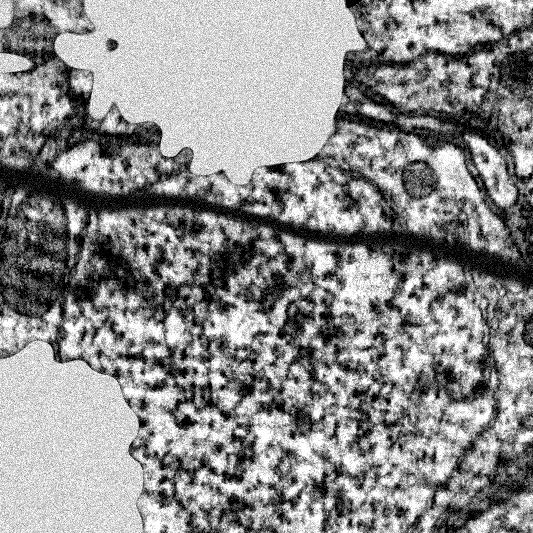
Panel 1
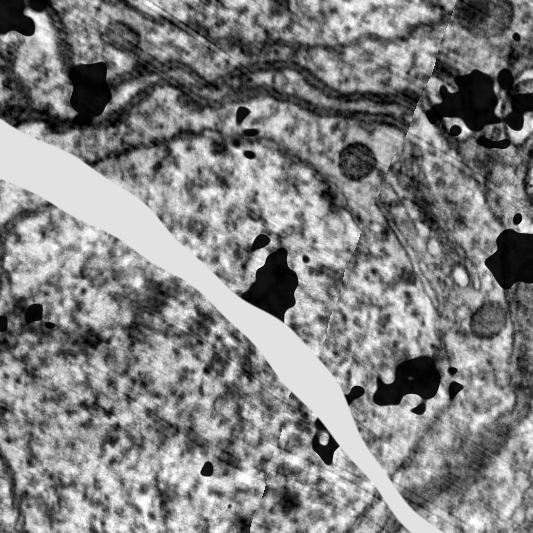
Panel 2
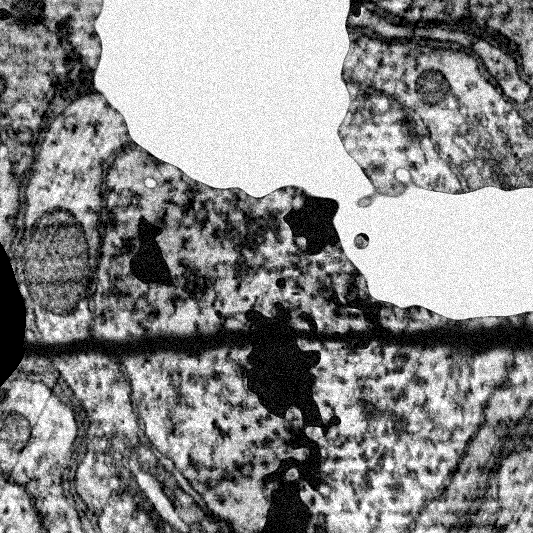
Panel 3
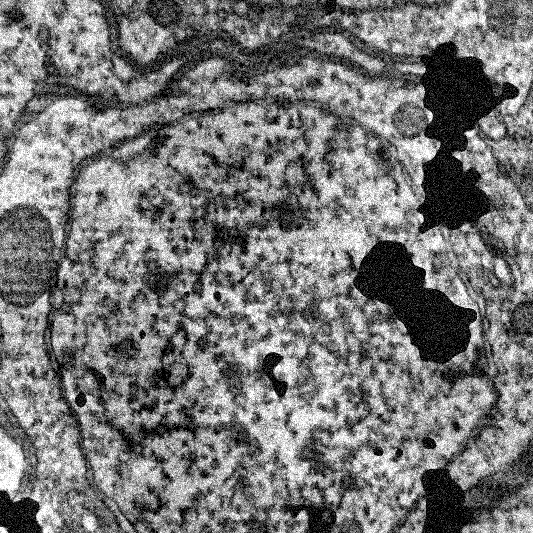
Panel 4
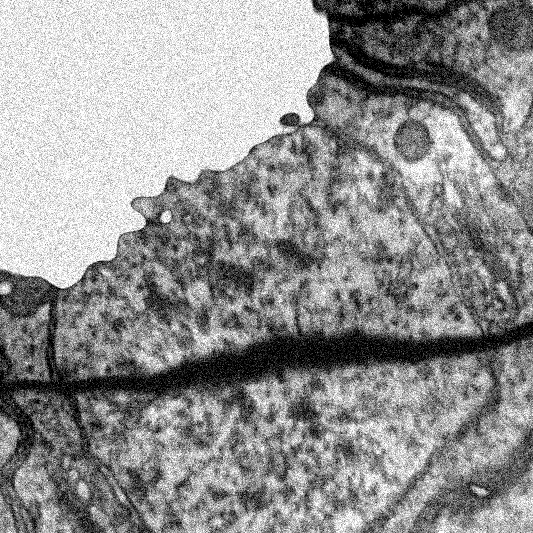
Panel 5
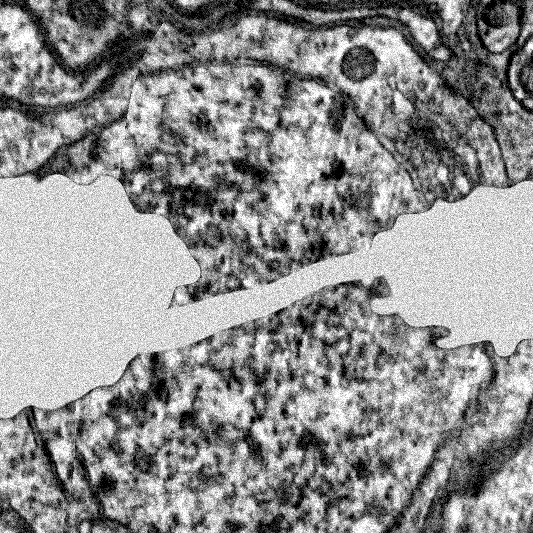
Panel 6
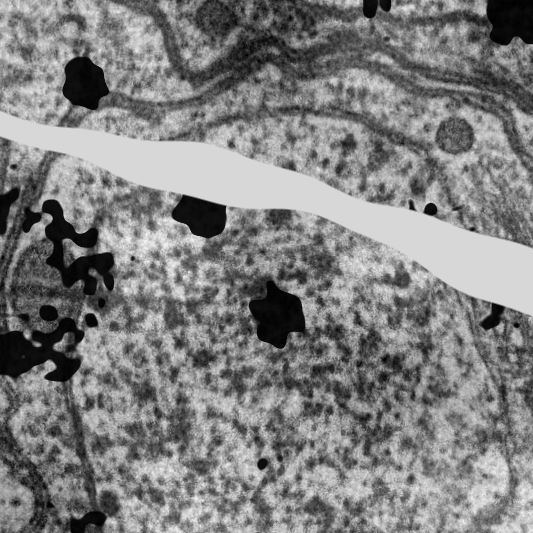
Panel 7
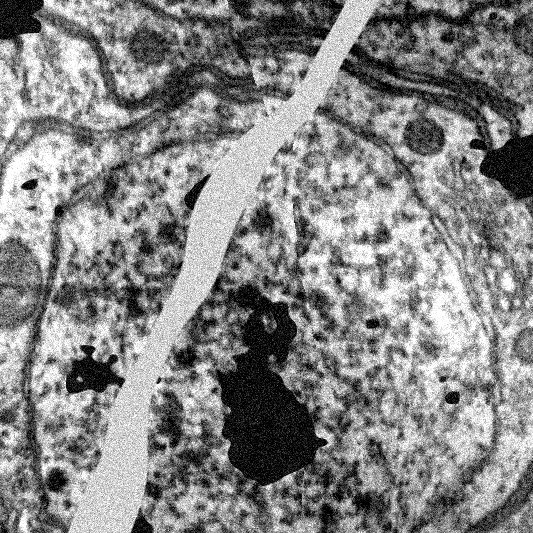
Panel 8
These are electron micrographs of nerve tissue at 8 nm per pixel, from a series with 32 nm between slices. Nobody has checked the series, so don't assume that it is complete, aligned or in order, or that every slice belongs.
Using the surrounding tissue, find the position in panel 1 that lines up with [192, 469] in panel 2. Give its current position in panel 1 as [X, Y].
[269, 428]

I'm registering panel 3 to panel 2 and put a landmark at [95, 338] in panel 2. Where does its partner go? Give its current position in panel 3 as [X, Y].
[202, 281]

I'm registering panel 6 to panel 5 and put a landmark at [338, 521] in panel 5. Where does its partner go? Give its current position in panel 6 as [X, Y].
[357, 532]

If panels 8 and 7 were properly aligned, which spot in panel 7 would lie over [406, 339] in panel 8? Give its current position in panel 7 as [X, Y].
[416, 381]

